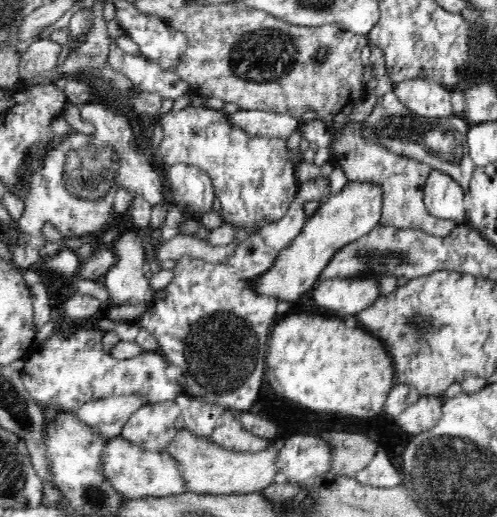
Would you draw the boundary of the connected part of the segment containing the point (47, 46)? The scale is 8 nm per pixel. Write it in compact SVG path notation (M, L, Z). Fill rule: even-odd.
M49 37L33 42L21 56L21 62L19 62L20 79L31 80L45 70L55 68L59 54L61 54L61 45Z

